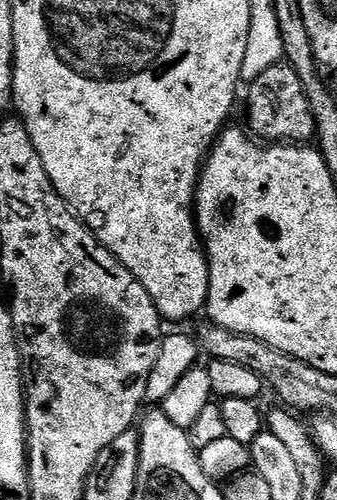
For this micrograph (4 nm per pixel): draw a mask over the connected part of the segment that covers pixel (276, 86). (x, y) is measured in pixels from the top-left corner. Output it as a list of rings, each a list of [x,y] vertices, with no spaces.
[[[285,62],[264,70],[260,78],[249,81],[246,92],[246,120],[250,123],[251,137],[262,142],[289,142],[302,146],[315,139],[314,111],[308,102],[304,82],[292,65]]]

